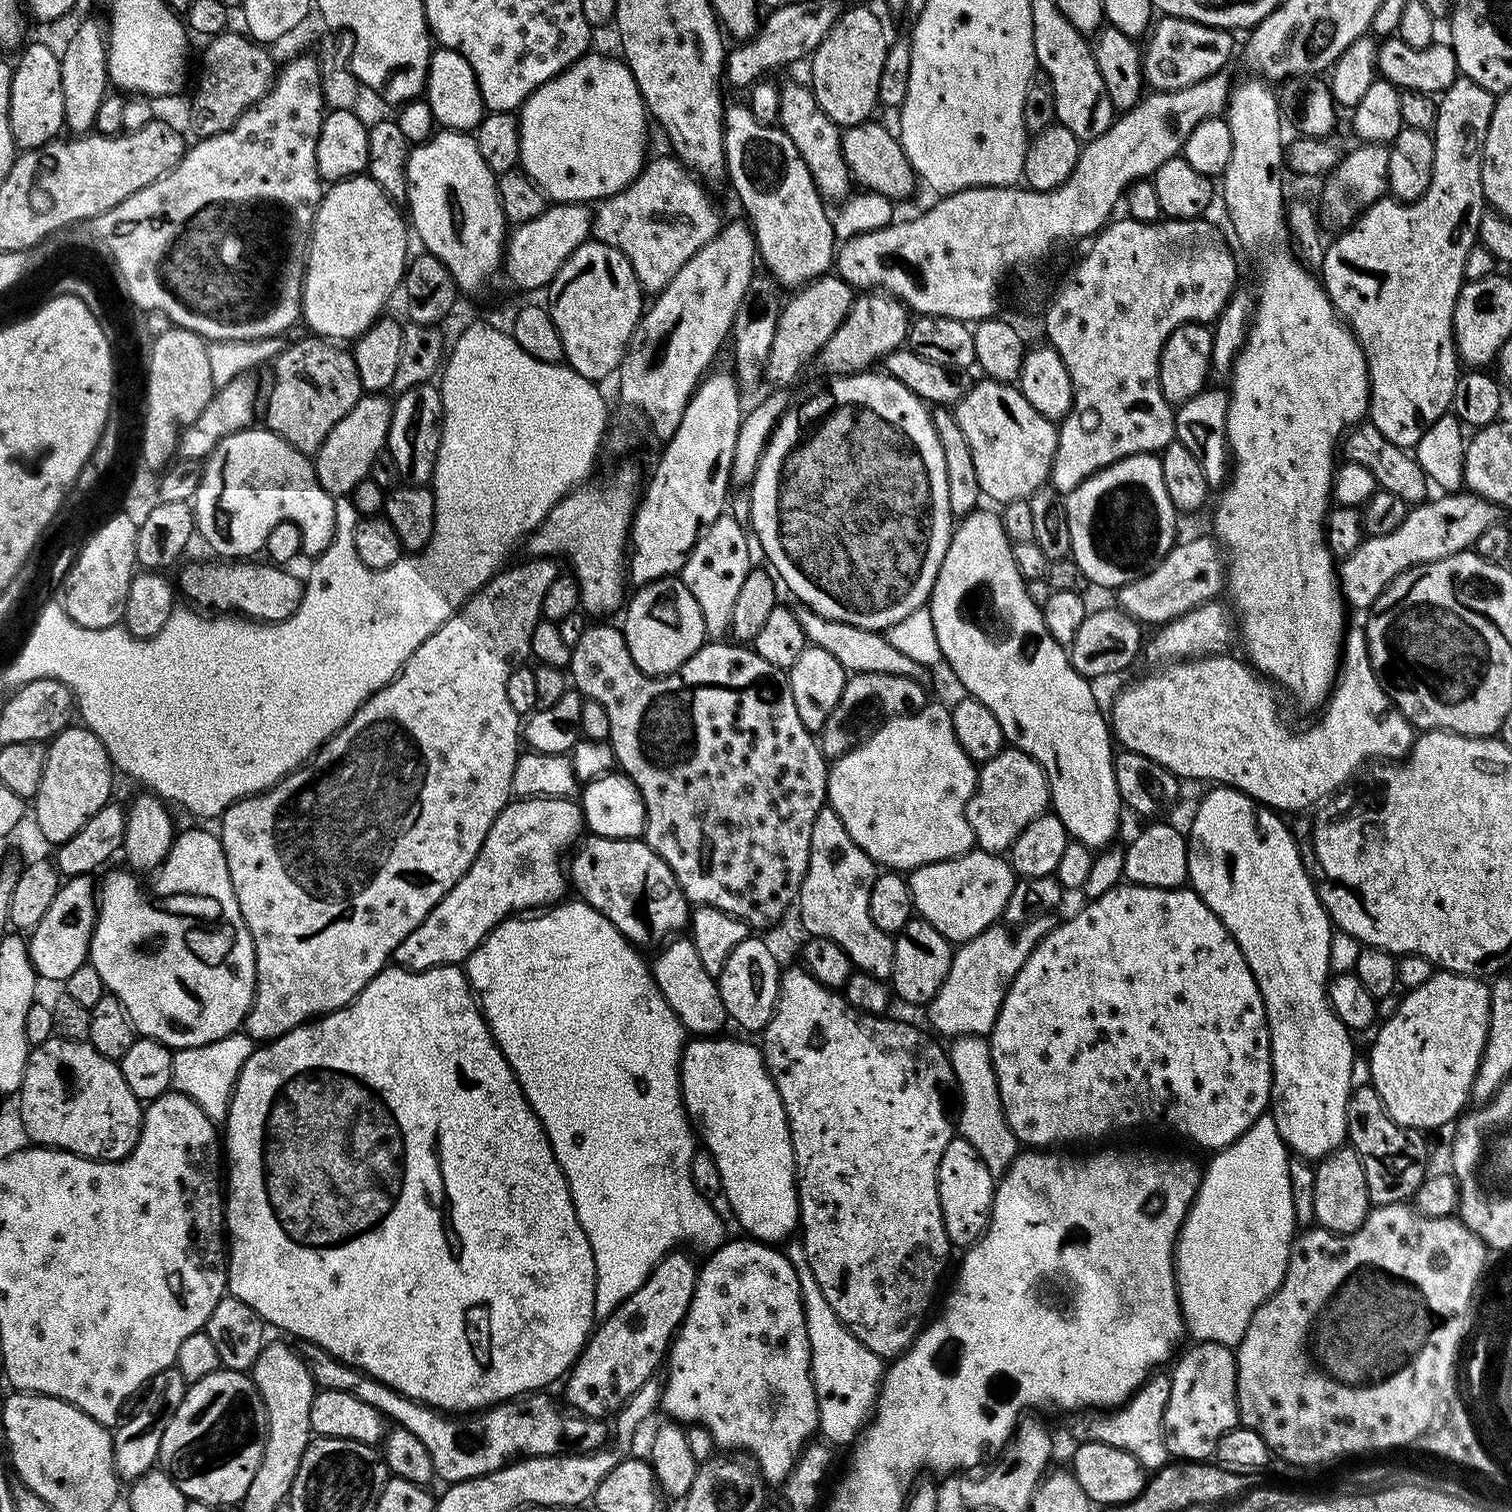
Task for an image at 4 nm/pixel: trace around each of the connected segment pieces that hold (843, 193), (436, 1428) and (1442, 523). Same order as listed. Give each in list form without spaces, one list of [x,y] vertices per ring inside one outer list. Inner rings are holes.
[[[807,83],[788,84],[785,88],[781,87],[779,93],[779,127],[783,128],[786,134],[790,134],[794,146],[798,146],[798,154],[802,154],[812,175],[812,181],[816,183],[816,189],[825,201],[843,201],[853,191],[854,181],[846,166],[846,158],[840,145],[841,129],[818,106],[816,95]]]
[[[304,1342],[299,1345],[298,1351],[317,1389],[329,1388],[354,1394],[354,1398],[362,1398],[366,1406],[374,1406],[374,1410],[378,1410],[381,1416],[416,1435],[422,1441],[422,1446],[430,1450],[430,1462],[434,1462],[436,1476],[444,1479],[445,1485],[497,1472],[505,1464],[520,1457],[598,1452],[610,1440],[610,1428],[604,1425],[607,1423],[603,1419],[581,1416],[563,1407],[560,1409],[550,1397],[544,1396],[548,1394],[540,1390],[506,1400],[502,1404],[494,1404],[475,1414],[445,1414],[431,1404],[411,1400],[381,1380],[367,1376],[359,1368],[343,1364],[322,1350],[322,1346]]]
[[[1460,490],[1455,494],[1440,494],[1438,496],[1440,497],[1437,500],[1429,499],[1425,503],[1415,505],[1409,511],[1406,522],[1402,522],[1402,526],[1398,526],[1398,530],[1394,530],[1390,534],[1382,534],[1381,536],[1368,536],[1361,540],[1359,546],[1343,561],[1344,568],[1342,564],[1338,572],[1338,583],[1342,589],[1345,601],[1351,607],[1353,604],[1356,608],[1371,609],[1377,598],[1383,594],[1384,587],[1398,573],[1405,572],[1406,569],[1412,568],[1416,564],[1434,562],[1435,560],[1452,556],[1455,552],[1471,549],[1475,545],[1478,534],[1482,534],[1482,530],[1490,530],[1490,526],[1494,526],[1498,522],[1498,516],[1496,516],[1496,512],[1498,513],[1497,505],[1484,500],[1480,496],[1474,496],[1467,490]]]

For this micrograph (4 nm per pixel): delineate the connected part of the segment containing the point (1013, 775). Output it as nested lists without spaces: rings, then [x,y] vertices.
[[[1005,747],[978,768],[976,789],[966,809],[975,847],[981,852],[1007,853],[1018,834],[1022,834],[1034,818],[1044,815],[1049,808],[1050,789],[1040,763],[1017,748]]]

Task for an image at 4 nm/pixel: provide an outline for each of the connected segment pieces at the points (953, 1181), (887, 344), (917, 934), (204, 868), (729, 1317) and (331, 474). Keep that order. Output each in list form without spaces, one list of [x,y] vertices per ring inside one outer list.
[[[953,1135],[946,1150],[942,1150],[942,1162],[938,1162],[938,1182],[936,1183],[938,1202],[942,1210],[942,1222],[946,1226],[946,1234],[953,1249],[971,1248],[988,1229],[988,1221],[992,1219],[992,1203],[996,1197],[997,1183],[997,1177],[988,1169],[986,1162],[982,1162],[982,1158],[978,1158],[978,1150],[974,1150],[974,1146],[970,1146],[970,1142],[966,1142],[963,1136]]]
[[[868,290],[857,295],[852,302],[852,309],[848,311],[847,318],[838,326],[838,330],[824,344],[824,349],[820,351],[818,364],[821,364],[826,371],[832,372],[836,376],[846,376],[862,372],[873,367],[875,362],[883,361],[888,353],[901,347],[907,341],[910,327],[910,312],[905,305],[901,304],[895,296],[889,296],[883,290]]]
[[[919,918],[908,920],[904,929],[894,936],[894,970],[890,977],[893,993],[908,1004],[931,1004],[950,970],[953,951],[953,945],[930,922]]]
[[[192,828],[189,832],[181,831],[172,841],[172,848],[166,854],[164,861],[151,873],[150,879],[153,880],[153,884],[149,888],[143,888],[135,880],[137,877],[131,871],[123,871],[110,873],[101,884],[99,881],[96,925],[92,931],[92,942],[88,946],[88,954],[90,963],[94,966],[94,970],[98,970],[105,989],[116,996],[118,1002],[122,1002],[132,1027],[141,1037],[162,1042],[167,1048],[173,1050],[206,1046],[210,1042],[218,1042],[218,1038],[226,1038],[237,1031],[243,1025],[244,1019],[248,1017],[252,1000],[256,996],[256,944],[240,913],[238,898],[232,889],[230,870],[226,866],[219,835],[215,831],[203,832],[200,828]]]
[[[743,1238],[744,1240],[732,1240],[720,1245],[711,1253],[712,1256],[699,1269],[696,1277],[696,1289],[692,1295],[692,1301],[685,1314],[683,1322],[666,1353],[666,1369],[668,1377],[663,1377],[662,1391],[659,1407],[664,1408],[665,1417],[679,1422],[681,1425],[701,1424],[712,1435],[712,1440],[720,1450],[735,1450],[740,1454],[747,1454],[755,1460],[760,1475],[769,1485],[783,1485],[784,1479],[792,1472],[796,1460],[801,1452],[808,1447],[810,1441],[817,1435],[820,1427],[818,1418],[818,1398],[812,1381],[812,1363],[810,1362],[810,1338],[806,1334],[806,1318],[804,1317],[804,1303],[800,1293],[798,1274],[794,1266],[789,1262],[787,1255],[779,1247],[765,1244],[755,1238]]]
[[[380,394],[361,395],[360,401],[330,430],[326,442],[314,453],[316,477],[322,486],[334,498],[344,498],[369,479],[372,463],[379,452],[385,451],[392,417],[392,404],[384,401]]]

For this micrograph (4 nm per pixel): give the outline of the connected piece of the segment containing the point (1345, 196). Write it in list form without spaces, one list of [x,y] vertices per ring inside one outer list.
[[[1387,144],[1355,145],[1353,152],[1345,151],[1336,167],[1327,173],[1322,184],[1319,203],[1322,205],[1323,219],[1339,226],[1351,225],[1358,213],[1376,200],[1385,199],[1388,192],[1388,171],[1390,170],[1390,150]]]

